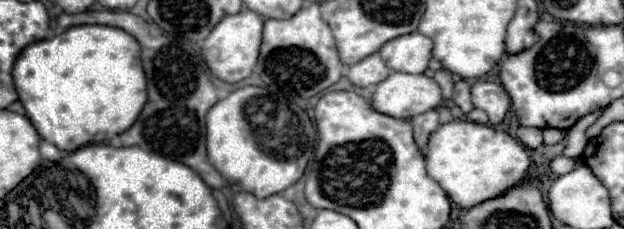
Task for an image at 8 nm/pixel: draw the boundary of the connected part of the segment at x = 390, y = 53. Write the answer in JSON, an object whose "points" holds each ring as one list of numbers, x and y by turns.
{"points":[[420,32,404,34,386,42,378,54,394,72,422,74,432,58,432,40]]}

